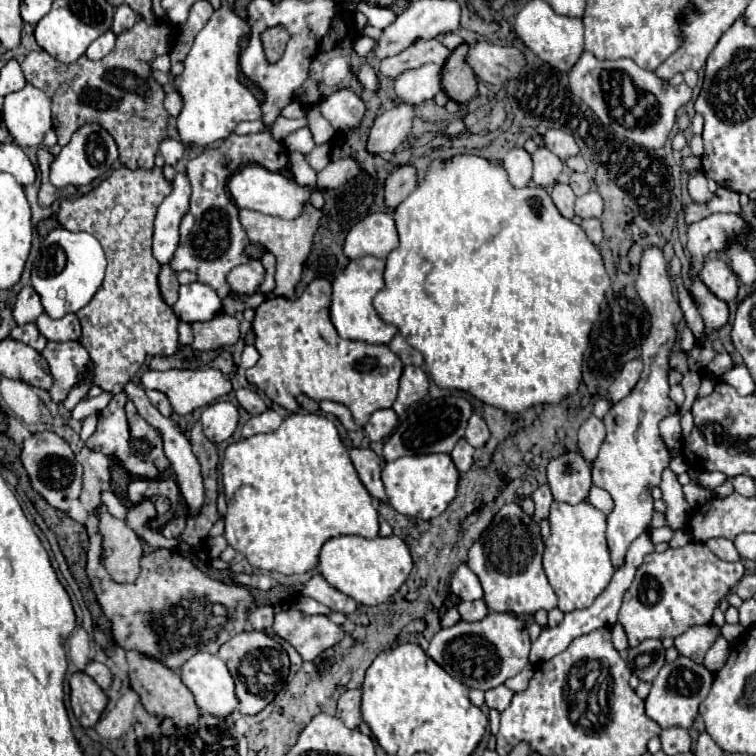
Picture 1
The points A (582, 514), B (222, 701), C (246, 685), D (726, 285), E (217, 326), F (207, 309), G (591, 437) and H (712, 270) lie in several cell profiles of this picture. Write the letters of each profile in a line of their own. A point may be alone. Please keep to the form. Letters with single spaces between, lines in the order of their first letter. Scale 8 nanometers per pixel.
A
B
C
D H
E
F
G

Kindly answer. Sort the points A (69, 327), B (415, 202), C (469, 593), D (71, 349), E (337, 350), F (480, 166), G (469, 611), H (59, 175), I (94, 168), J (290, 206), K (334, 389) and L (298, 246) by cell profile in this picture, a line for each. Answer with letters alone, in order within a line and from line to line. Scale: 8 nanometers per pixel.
A
B F
C
D
E K
G
H I
J
L

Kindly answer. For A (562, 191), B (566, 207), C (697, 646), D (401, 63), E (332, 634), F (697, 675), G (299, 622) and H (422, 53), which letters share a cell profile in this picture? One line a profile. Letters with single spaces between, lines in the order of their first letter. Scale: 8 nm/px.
A B
C
D H
E G
F

